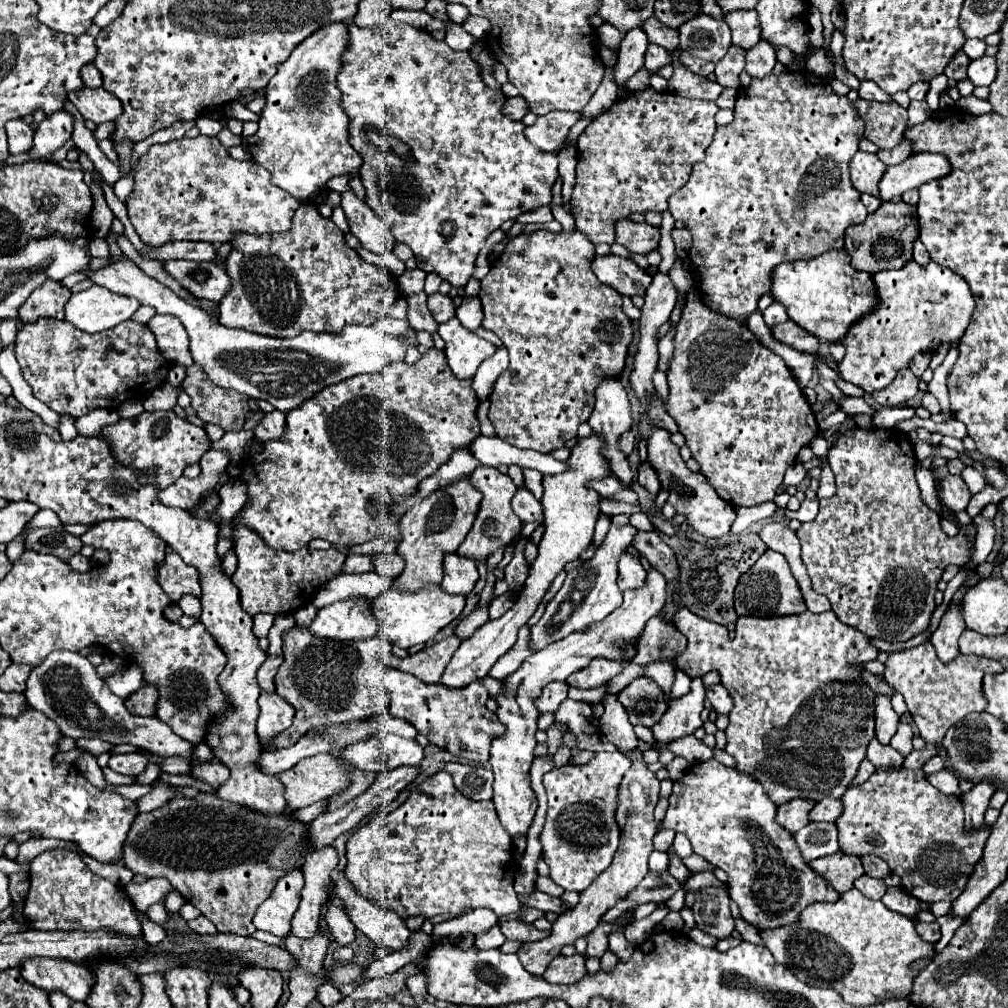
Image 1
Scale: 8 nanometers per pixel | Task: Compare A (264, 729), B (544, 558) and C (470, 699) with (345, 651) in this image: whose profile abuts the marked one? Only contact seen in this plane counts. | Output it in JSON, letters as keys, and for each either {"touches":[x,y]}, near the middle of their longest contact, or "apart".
{"A":{"touches":[292,717]},"B":{"touches":[450,660]},"C":{"touches":[411,673]}}

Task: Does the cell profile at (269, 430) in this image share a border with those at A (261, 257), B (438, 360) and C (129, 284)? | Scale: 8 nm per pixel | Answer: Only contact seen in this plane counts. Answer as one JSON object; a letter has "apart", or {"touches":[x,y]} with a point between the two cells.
{"A":"apart","B":{"touches":[279,436]},"C":{"touches":[280,410]}}

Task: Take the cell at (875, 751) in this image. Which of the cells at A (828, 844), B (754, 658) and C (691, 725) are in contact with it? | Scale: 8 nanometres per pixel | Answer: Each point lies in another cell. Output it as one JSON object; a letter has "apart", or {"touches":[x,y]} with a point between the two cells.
{"A":"apart","B":{"touches":[868,745]},"C":"apart"}

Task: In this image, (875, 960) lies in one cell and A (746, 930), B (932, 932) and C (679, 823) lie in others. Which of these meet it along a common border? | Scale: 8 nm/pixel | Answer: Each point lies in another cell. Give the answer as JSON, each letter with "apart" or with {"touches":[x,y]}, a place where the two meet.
{"A":{"touches":[760,936]},"B":{"touches":[920,935]},"C":{"touches":[800,913]}}

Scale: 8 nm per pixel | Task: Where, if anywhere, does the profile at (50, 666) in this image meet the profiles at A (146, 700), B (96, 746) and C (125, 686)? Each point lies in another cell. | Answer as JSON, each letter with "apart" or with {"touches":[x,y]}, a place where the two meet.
{"A":{"touches":[134,713]},"B":{"touches":[98,738]},"C":{"touches":[112,692]}}

